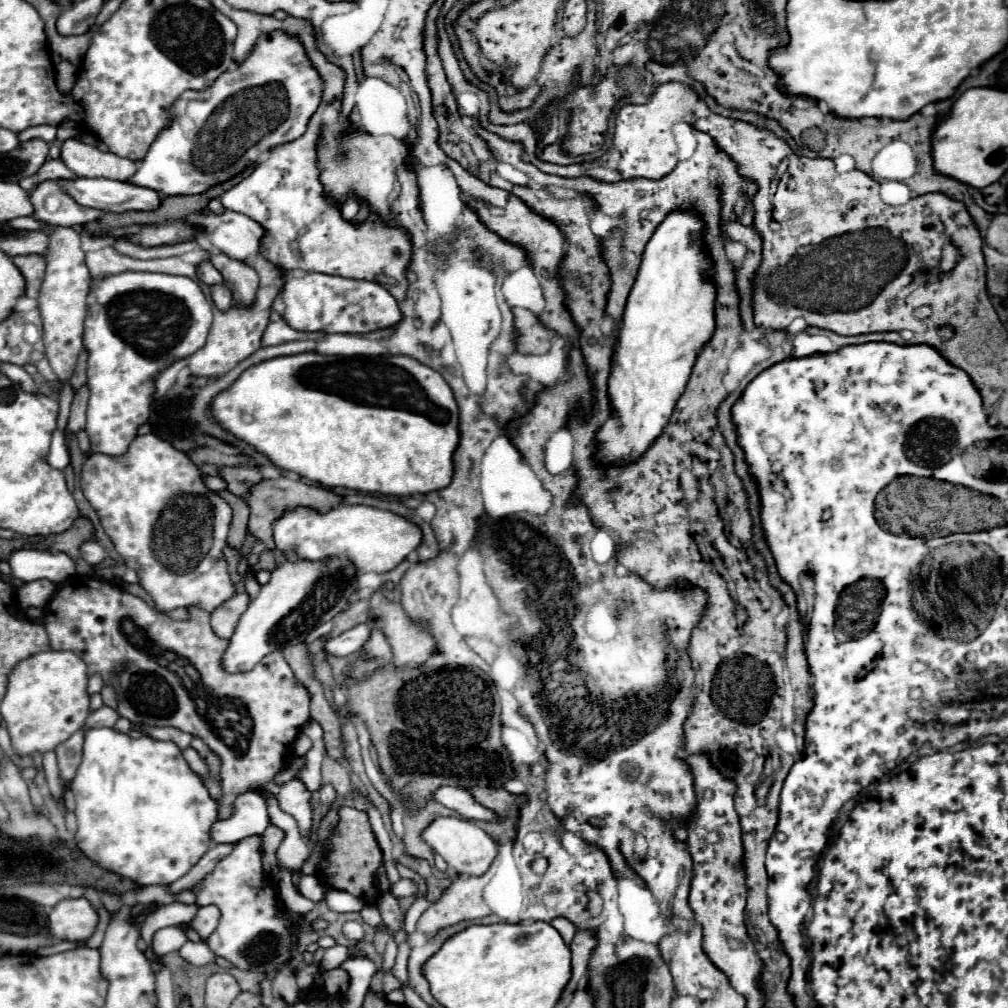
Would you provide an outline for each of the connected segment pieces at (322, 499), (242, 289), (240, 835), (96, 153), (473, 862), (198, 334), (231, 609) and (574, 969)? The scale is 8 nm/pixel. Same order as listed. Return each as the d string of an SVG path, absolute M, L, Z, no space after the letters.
M281 474L279 478L263 478L261 482L253 484L247 494L243 496L243 500L247 500L249 504L249 522L247 522L247 532L259 540L265 542L265 546L269 550L273 550L273 522L277 520L277 516L281 516L287 508L295 508L295 506L309 506L309 508L315 508L319 512L325 512L333 506L337 506L341 502L341 496L333 494L331 490L325 490L325 488L319 488L319 486L309 486L309 484L303 484L299 480L291 480L289 476Z
M213 252L209 256L209 260L221 272L225 286L233 294L233 300L239 306L251 306L255 302L255 294L257 294L257 286L259 286L257 272L239 260L229 258L223 252Z
M257 792L237 796L229 818L217 818L211 826L211 840L217 844L233 844L253 834L263 834L269 826L265 798Z
M69 138L61 144L61 160L81 178L127 180L137 170L133 160L115 156L113 152L101 152L97 146L89 146L77 138Z
M439 816L435 818L423 832L421 838L437 852L445 858L445 862L449 864L449 870L455 874L469 874L469 876L481 876L487 872L489 864L493 862L493 858L497 856L497 842L485 832L481 830L477 824L473 824L471 820L465 818L457 818L457 816Z
M123 272L91 278L83 334L83 346L87 350L87 386L91 392L85 430L91 440L91 452L119 456L127 450L131 440L137 436L137 428L149 420L157 374L173 362L197 352L207 340L211 320L211 304L199 284L191 278L153 272Z
M243 592L243 594L233 596L231 600L225 600L219 608L215 608L215 612L211 612L211 628L215 636L229 640L239 616L247 610L249 602L251 602L249 596Z
M583 930L583 932L577 932L573 942L571 942L571 980L567 984L567 988L563 990L563 996L561 1000L565 1000L567 996L575 994L581 986L581 980L585 978L585 972L587 972L587 962L589 962L589 956L595 948L597 940L595 936L589 932L589 930Z

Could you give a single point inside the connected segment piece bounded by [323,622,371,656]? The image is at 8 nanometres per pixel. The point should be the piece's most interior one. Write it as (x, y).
(350, 641)

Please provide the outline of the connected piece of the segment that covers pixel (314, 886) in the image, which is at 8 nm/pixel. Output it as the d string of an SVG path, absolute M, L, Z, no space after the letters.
M301 876L299 892L301 892L305 898L313 900L313 902L321 902L321 900L323 900L323 888L321 888L317 876Z

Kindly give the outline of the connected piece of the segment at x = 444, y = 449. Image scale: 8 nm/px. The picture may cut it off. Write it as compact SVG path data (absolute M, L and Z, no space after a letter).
M303 352L303 354L293 354L293 356L277 356L271 360L263 360L259 364L249 366L239 374L239 378L225 390L213 396L209 402L207 414L231 436L237 440L243 440L251 444L259 454L267 456L277 468L287 470L287 472L297 472L299 476L305 476L307 480L319 482L323 486L335 488L351 488L357 492L371 492L371 494L387 494L387 496L409 496L409 494L427 494L433 490L441 490L451 482L453 476L453 452L459 444L459 408L453 398L451 388L443 380L443 376L421 364L419 360L411 356L323 356L317 352Z

